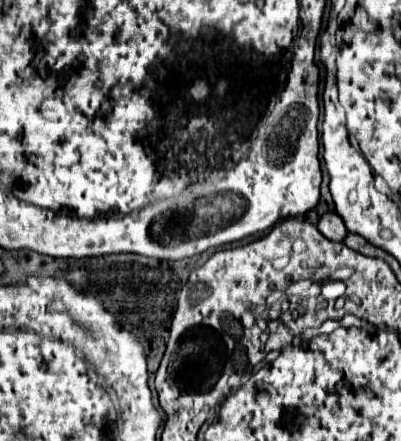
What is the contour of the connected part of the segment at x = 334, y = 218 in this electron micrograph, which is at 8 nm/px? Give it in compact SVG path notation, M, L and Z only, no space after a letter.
M332 211L320 215L316 227L320 229L320 233L324 237L328 237L332 241L342 241L346 237L346 233L348 233L346 227L344 227L344 223L342 223L342 219L336 213L332 213Z

